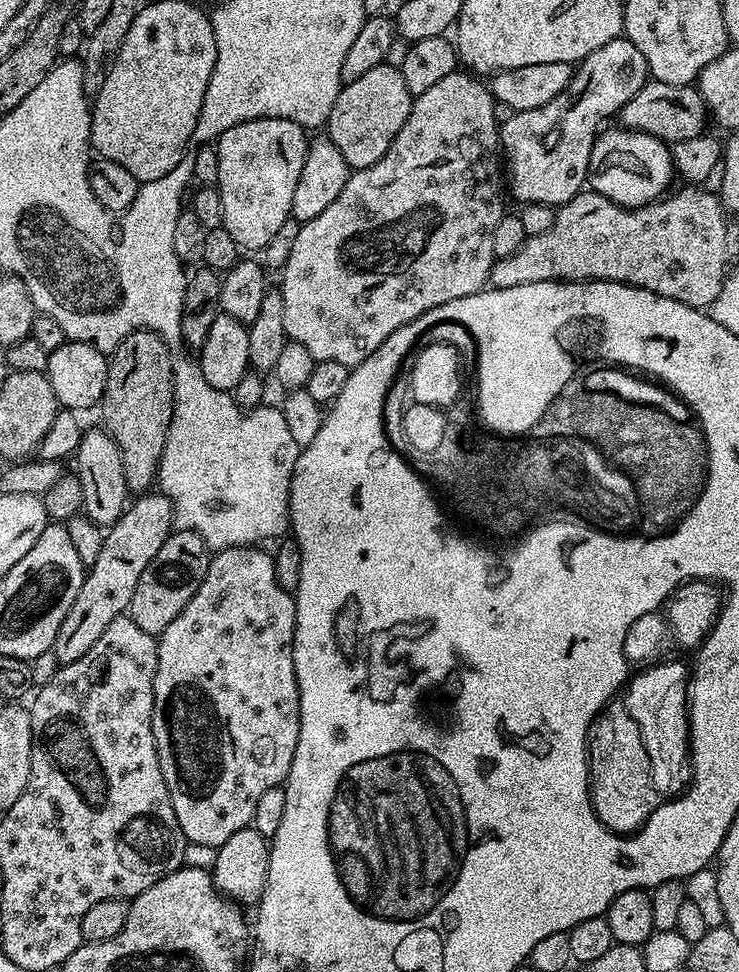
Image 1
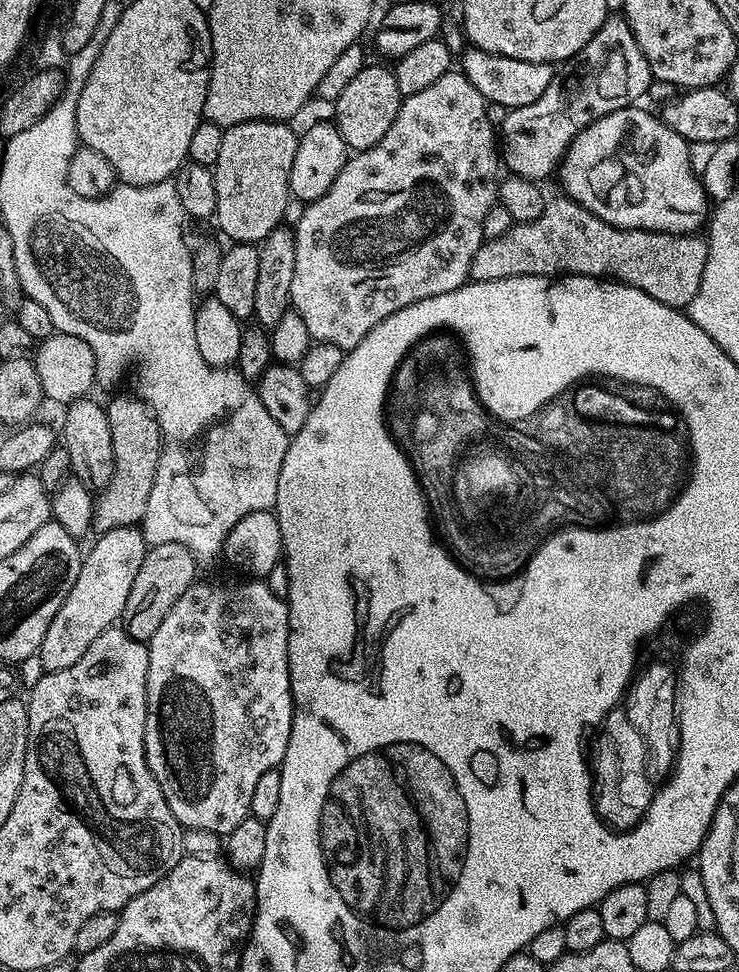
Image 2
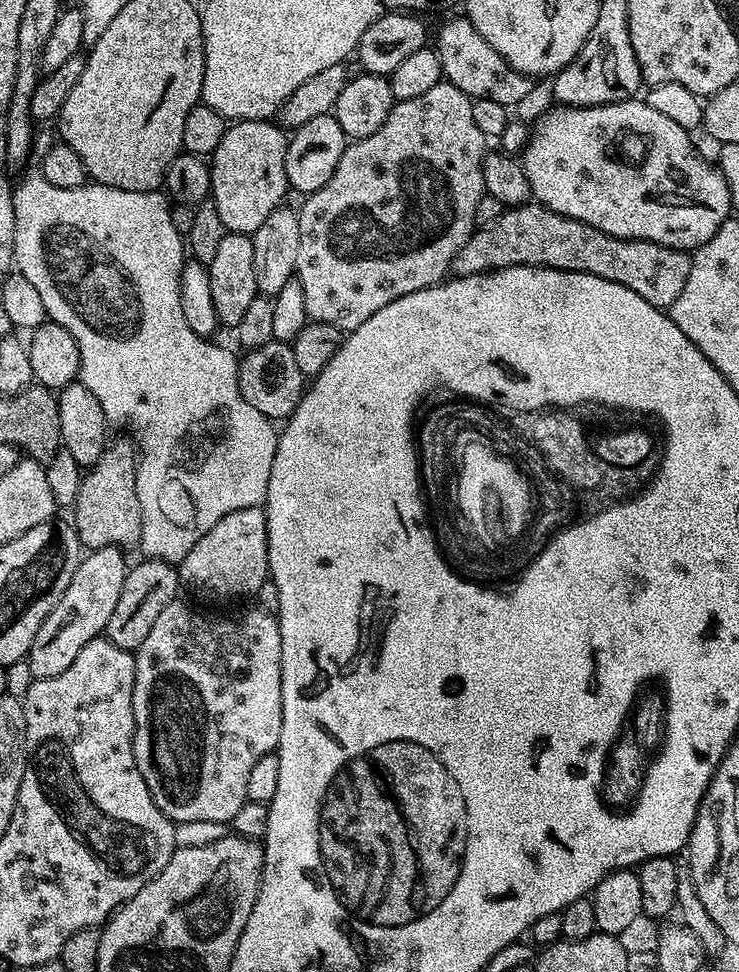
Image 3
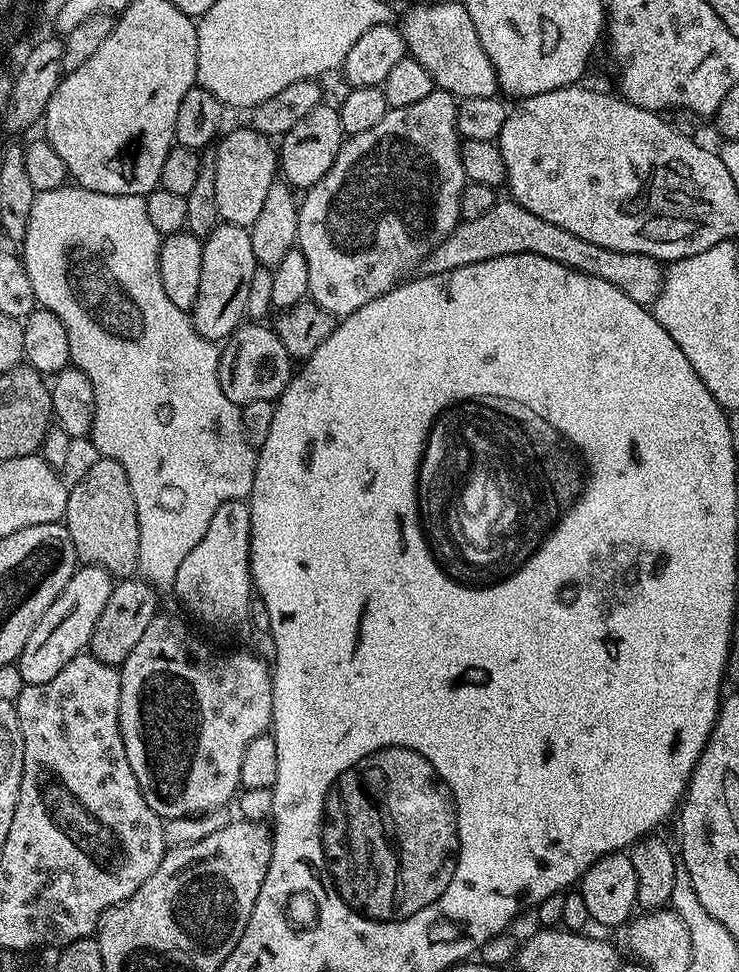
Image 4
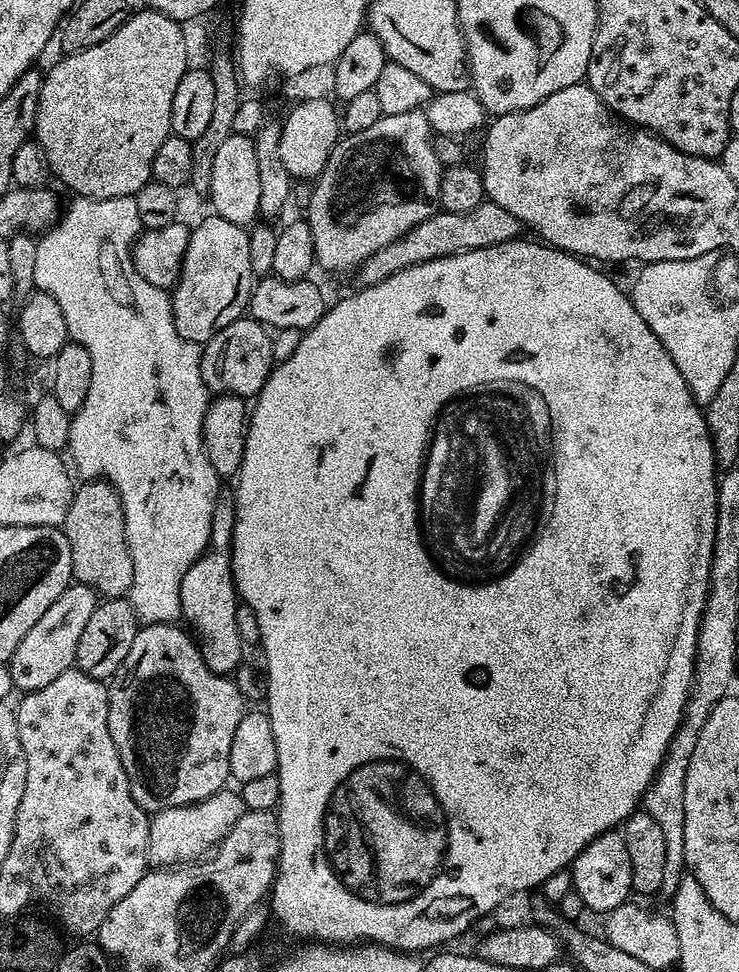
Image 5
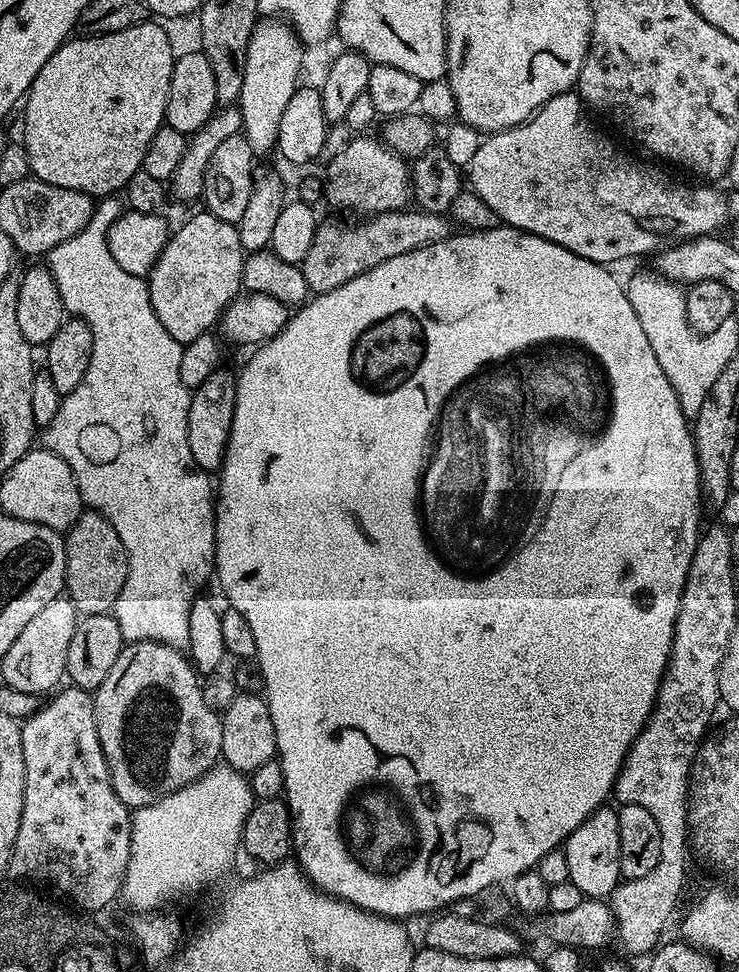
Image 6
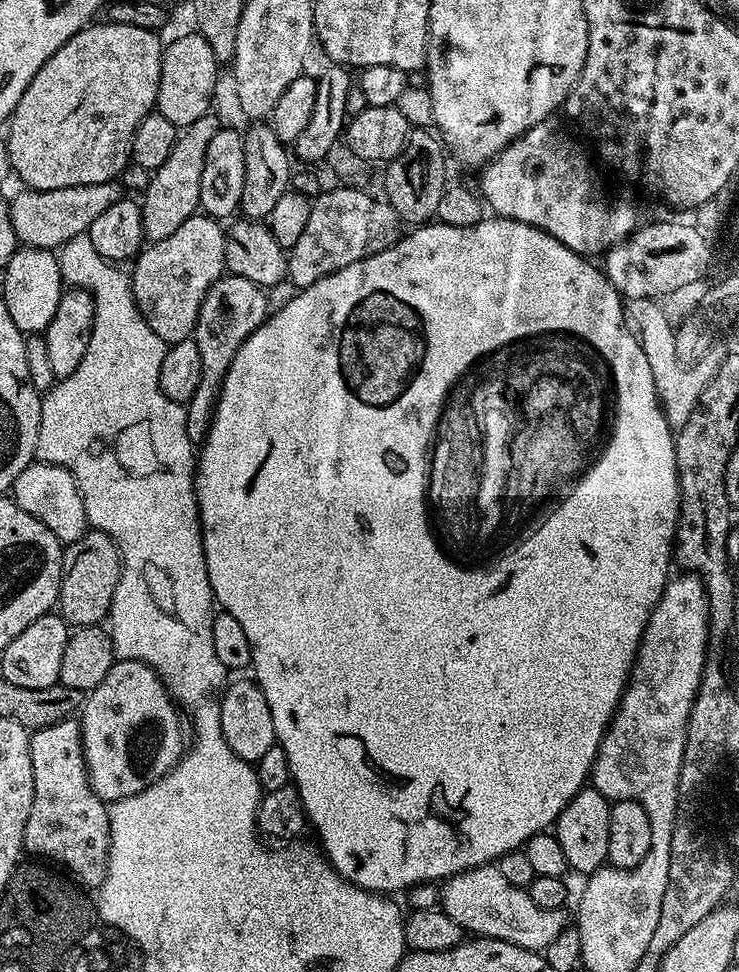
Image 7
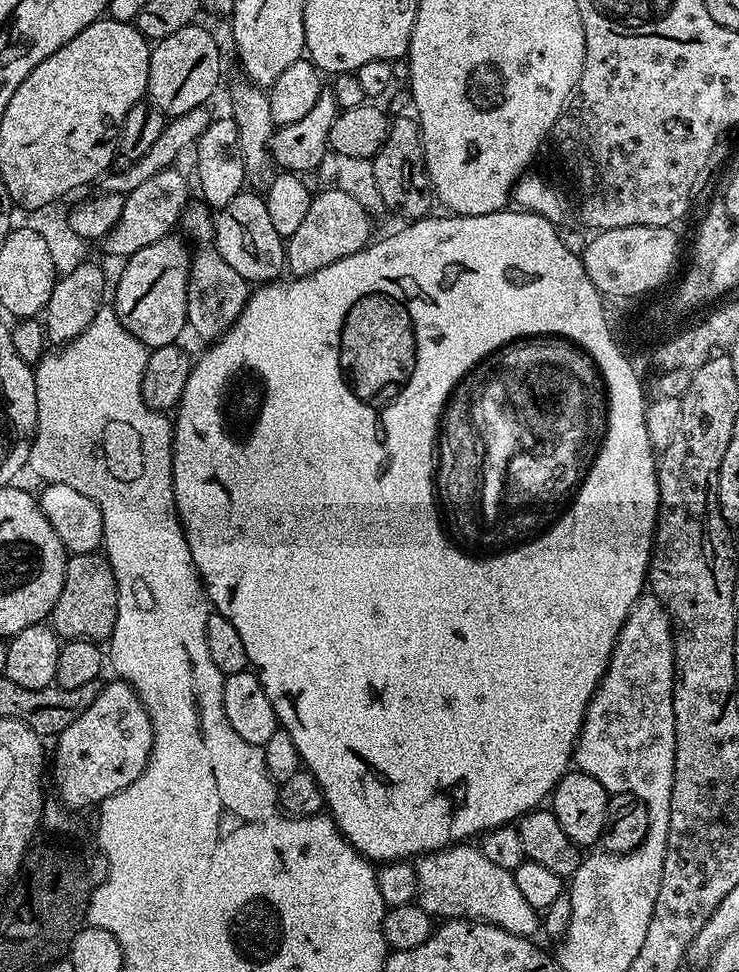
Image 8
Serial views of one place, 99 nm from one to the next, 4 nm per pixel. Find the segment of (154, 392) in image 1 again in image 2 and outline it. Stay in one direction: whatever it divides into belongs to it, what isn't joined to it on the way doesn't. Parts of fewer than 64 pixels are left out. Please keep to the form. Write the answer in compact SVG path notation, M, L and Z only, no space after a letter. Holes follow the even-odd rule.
M120 396L107 401L106 411L110 422L110 438L114 446L114 474L105 488L99 489L92 509L92 526L97 533L115 528L139 525L148 512L148 499L158 470L162 451L160 424L151 408L139 398L127 400Z

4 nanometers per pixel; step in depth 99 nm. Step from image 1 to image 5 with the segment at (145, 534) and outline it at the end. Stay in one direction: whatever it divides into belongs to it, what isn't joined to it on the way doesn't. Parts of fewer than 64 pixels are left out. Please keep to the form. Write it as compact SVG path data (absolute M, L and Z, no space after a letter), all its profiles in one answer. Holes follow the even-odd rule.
M73 582L60 595L58 602L54 602L54 606L50 606L50 610L46 610L34 626L30 626L30 634L18 642L18 650L14 650L10 661L12 677L21 693L37 692L42 690L42 686L50 686L58 674L75 665L78 637L90 614L94 614L97 603L98 597L93 588Z

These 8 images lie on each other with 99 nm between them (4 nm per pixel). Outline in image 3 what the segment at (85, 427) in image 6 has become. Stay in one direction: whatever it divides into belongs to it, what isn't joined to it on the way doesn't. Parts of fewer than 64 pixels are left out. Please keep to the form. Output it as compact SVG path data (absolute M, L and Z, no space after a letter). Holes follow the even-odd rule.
M33 172L28 175L20 184L16 184L12 193L12 201L14 202L14 214L16 215L16 259L15 267L18 269L19 275L25 276L33 286L38 286L38 294L42 298L42 306L46 306L48 311L48 320L53 324L62 326L66 330L70 330L70 334L74 334L74 342L78 342L78 354L80 355L80 375L79 383L86 386L86 390L90 390L90 394L94 394L94 398L98 398L98 402L102 405L102 414L106 414L109 425L125 424L132 433L131 439L134 441L138 449L138 459L136 461L136 485L138 486L138 502L142 506L142 514L144 515L144 525L142 526L142 538L140 539L139 551L145 552L145 557L154 560L165 560L167 564L179 565L180 561L186 558L186 554L193 549L194 544L208 530L213 529L217 525L220 518L226 517L231 511L239 508L249 508L252 505L263 505L266 498L266 486L270 482L270 466L274 466L274 450L278 439L277 429L274 427L273 421L264 416L258 410L254 410L254 406L250 406L250 402L246 402L246 398L242 398L242 390L238 386L238 356L235 356L228 348L223 348L220 344L212 344L211 339L194 334L190 330L190 326L186 326L186 314L182 314L182 302L180 301L180 282L181 270L184 269L186 263L186 244L183 235L173 224L171 213L171 203L165 193L158 190L153 191L126 191L118 190L116 187L106 186L105 184L91 183L84 185L83 188L75 188L74 190L59 189L58 186L52 186L50 182L39 172Z

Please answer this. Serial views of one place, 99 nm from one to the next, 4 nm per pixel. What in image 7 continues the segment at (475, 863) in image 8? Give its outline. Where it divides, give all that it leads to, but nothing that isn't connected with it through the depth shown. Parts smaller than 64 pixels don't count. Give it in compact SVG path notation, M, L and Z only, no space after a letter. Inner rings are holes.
M492 864L459 872L443 881L442 911L473 937L485 936L491 940L510 942L538 953L543 953L570 924L569 913L567 916L564 908L546 910L538 906L525 889L506 882L500 867Z

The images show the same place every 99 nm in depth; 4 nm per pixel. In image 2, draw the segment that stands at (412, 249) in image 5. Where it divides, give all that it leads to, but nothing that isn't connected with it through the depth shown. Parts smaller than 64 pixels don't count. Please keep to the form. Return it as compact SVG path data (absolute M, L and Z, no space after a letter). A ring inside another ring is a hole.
M571 199L545 203L544 212L532 223L517 223L499 240L485 240L472 256L473 281L504 280L507 276L575 274L593 278L612 277L641 288L647 296L673 306L691 305L700 289L700 276L708 246L696 234L669 234L602 226L593 212Z

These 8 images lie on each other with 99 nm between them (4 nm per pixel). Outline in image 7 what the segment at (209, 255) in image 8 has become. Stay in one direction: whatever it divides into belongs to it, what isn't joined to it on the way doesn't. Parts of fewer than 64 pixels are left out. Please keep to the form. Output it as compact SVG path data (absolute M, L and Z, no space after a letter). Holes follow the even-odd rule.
M225 274L216 280L203 298L192 335L202 359L202 378L198 380L198 387L186 405L187 434L194 444L203 443L212 423L213 410L234 354L250 333L264 324L269 315L270 307L268 308L266 296L267 291L249 279Z

